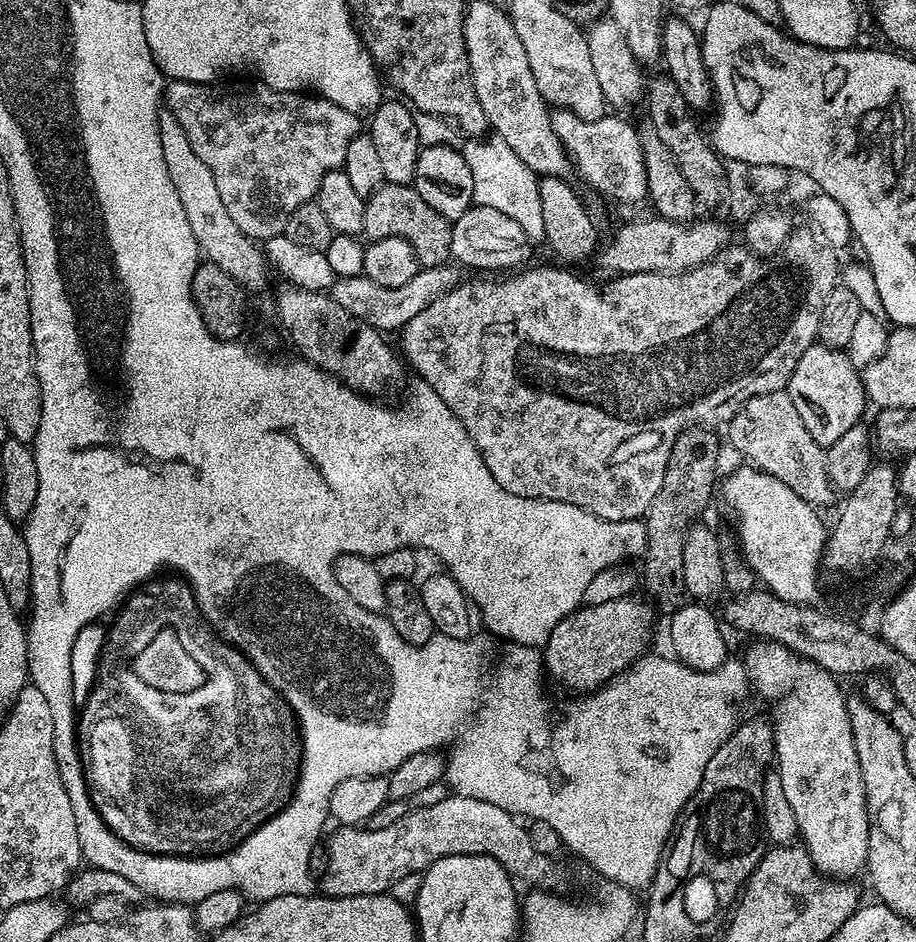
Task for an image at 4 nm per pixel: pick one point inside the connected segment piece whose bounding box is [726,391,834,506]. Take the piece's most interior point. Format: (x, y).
(766, 430)

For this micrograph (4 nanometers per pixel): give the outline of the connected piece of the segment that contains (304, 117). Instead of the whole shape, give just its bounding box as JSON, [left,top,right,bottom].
[162,80,361,242]

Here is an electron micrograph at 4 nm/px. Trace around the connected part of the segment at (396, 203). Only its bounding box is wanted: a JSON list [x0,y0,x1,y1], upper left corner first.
[362,182,452,269]

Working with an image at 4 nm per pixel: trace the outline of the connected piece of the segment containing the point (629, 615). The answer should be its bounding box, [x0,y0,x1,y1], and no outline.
[542,595,658,694]

